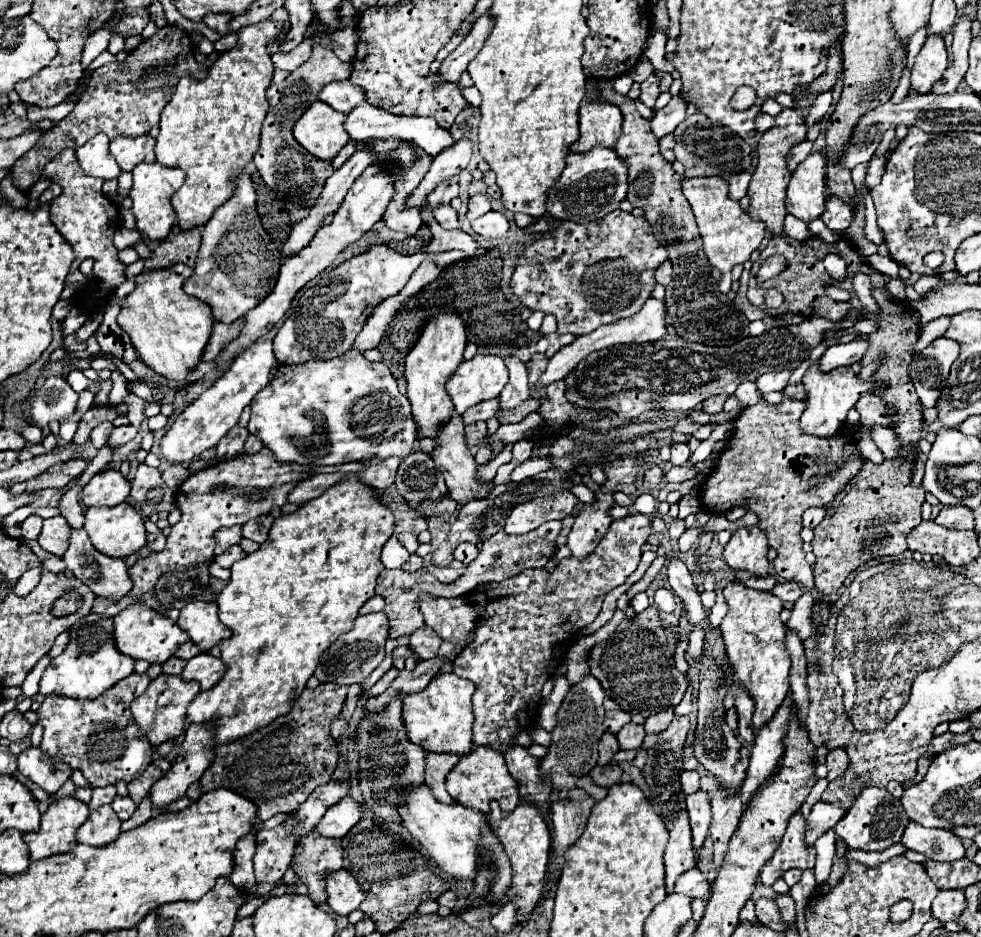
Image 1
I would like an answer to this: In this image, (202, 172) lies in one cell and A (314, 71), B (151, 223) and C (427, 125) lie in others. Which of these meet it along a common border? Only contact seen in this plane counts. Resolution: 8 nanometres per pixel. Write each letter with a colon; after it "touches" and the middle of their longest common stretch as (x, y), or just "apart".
A: touches (262, 123)
B: touches (178, 189)
C: apart

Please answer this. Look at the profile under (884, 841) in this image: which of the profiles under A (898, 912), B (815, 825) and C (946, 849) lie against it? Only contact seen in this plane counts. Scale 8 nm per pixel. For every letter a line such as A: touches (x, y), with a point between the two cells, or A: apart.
A: apart
B: touches (840, 819)
C: touches (903, 830)

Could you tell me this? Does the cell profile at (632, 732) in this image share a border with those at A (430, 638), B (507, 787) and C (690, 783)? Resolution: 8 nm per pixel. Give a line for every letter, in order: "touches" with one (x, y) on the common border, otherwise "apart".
A: apart
B: apart
C: apart

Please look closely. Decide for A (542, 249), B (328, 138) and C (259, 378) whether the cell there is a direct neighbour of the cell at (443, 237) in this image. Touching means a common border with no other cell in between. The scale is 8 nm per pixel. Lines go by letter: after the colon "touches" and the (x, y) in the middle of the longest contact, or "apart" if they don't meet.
A: apart
B: apart
C: apart

